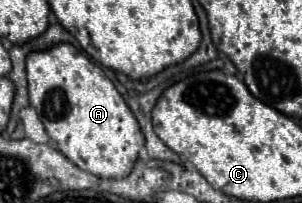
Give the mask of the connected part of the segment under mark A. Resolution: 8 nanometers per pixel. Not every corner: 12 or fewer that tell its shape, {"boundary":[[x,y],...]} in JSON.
{"boundary":[[73,44],[27,56],[49,138],[99,178],[125,178],[145,136]]}

